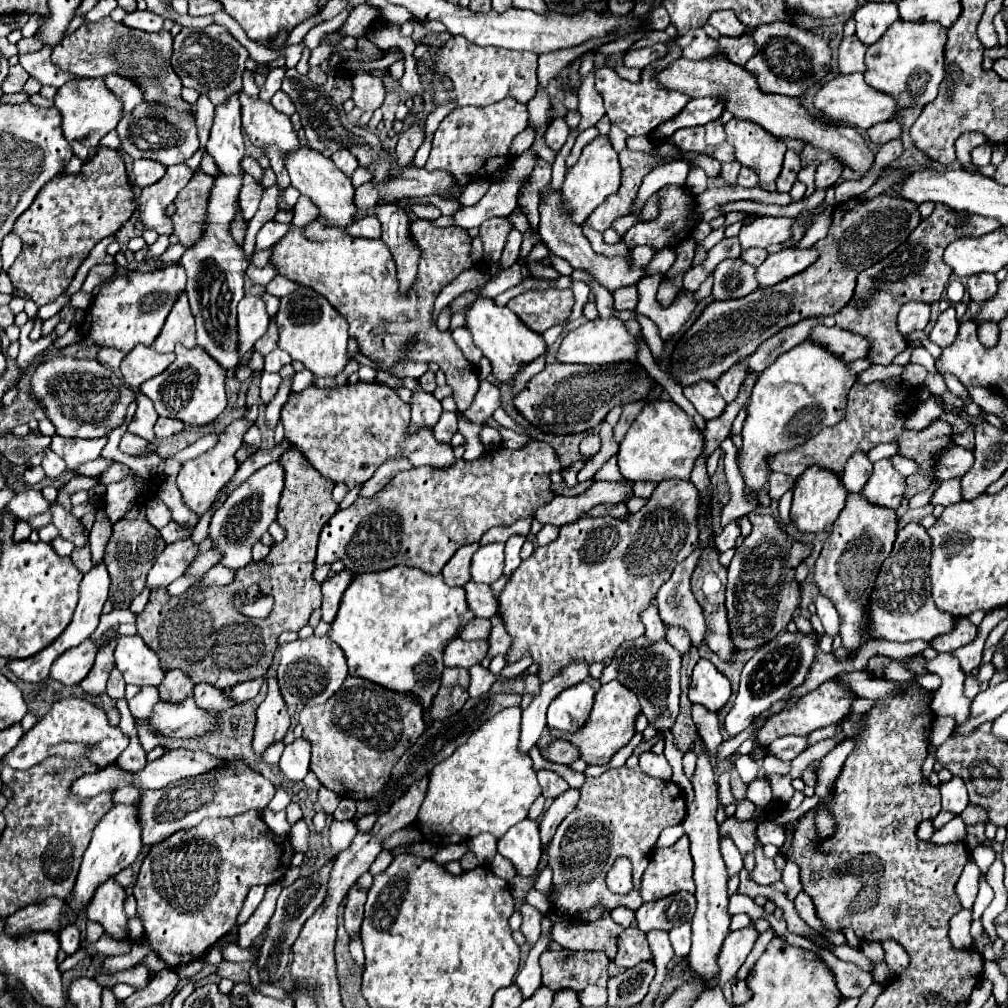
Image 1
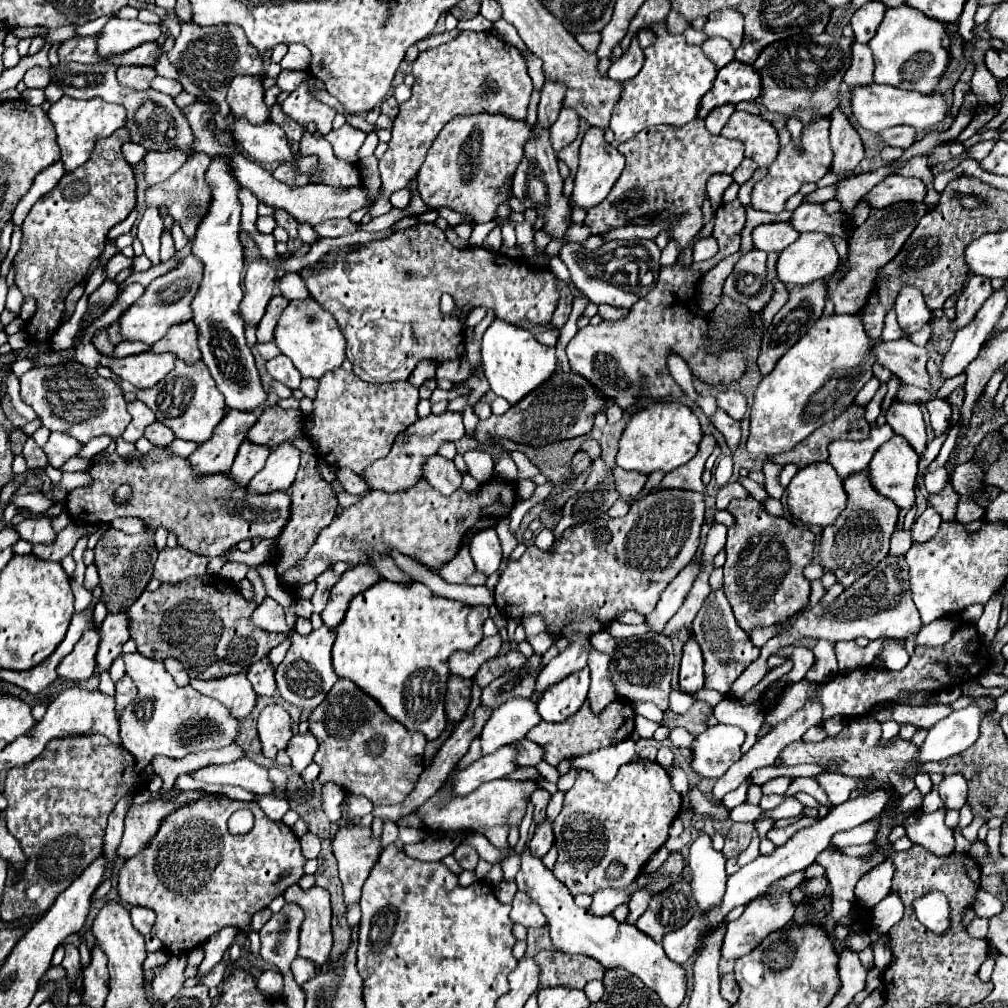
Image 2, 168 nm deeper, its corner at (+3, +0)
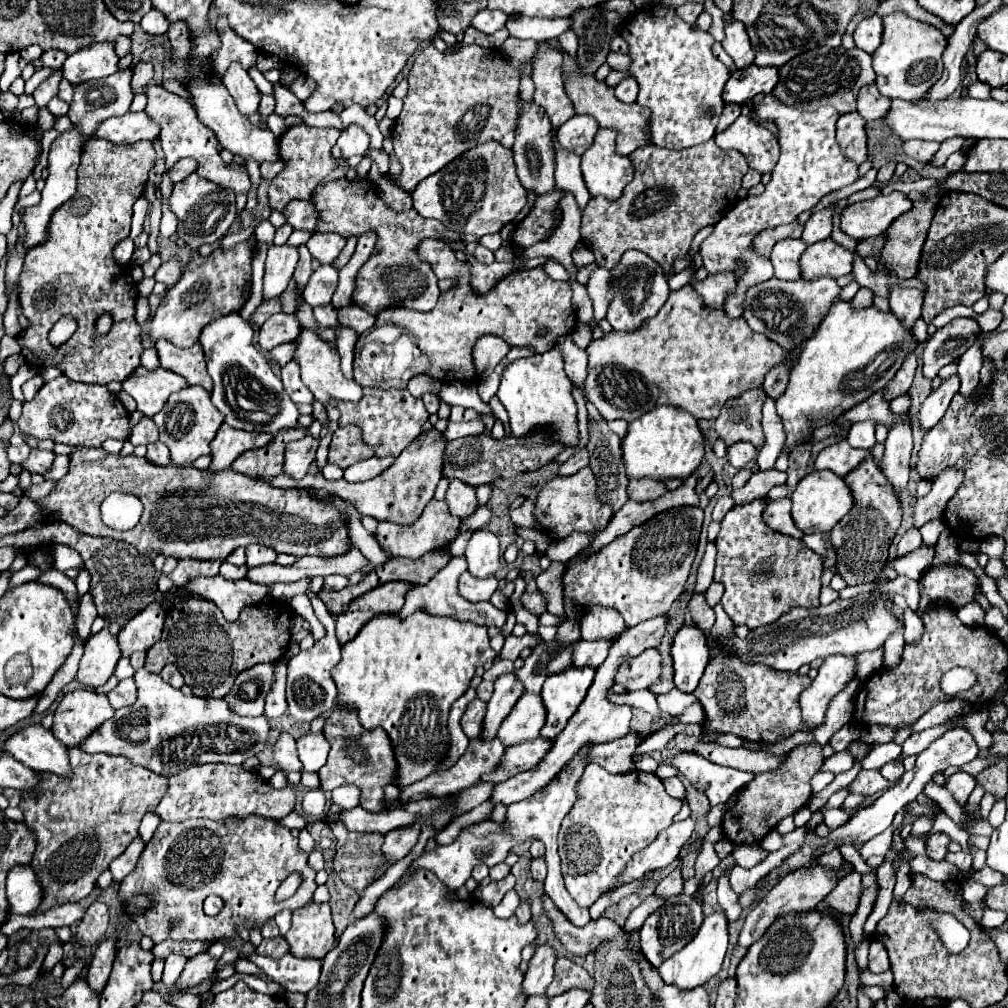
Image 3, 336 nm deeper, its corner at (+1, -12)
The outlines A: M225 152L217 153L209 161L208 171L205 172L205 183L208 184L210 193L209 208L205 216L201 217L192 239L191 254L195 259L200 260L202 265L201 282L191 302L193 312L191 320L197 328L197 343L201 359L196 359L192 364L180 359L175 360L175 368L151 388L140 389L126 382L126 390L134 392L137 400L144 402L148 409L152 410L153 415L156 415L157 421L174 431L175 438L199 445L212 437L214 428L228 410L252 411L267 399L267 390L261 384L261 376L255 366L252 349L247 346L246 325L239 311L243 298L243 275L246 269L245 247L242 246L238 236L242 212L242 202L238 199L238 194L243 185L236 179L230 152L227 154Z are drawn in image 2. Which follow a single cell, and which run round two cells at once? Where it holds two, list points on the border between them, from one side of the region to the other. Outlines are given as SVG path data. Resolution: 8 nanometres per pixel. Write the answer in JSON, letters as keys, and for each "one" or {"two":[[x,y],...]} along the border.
{"A":{"two":[[201,358],[215,386],[224,397],[225,406],[228,409]]}}

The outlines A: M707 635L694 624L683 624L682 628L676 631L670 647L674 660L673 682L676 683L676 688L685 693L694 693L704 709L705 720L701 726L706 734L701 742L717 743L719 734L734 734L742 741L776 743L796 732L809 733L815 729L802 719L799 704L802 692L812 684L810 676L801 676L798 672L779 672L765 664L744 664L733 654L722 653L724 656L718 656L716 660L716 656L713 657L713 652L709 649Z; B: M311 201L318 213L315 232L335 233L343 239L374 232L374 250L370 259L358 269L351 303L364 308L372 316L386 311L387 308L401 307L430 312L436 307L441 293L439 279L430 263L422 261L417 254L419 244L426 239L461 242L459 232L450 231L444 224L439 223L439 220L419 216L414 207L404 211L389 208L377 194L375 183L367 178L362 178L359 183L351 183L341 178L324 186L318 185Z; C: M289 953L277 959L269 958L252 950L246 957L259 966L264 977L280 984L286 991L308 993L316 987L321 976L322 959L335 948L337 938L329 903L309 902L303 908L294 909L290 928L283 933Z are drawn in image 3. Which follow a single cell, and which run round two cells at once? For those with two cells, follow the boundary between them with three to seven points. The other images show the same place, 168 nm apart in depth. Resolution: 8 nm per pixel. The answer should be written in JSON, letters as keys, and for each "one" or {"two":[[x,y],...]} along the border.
{"A":{"two":[[712,656],[693,689],[694,692]]},"B":"one","C":{"two":[[288,953],[298,957],[321,959]]}}

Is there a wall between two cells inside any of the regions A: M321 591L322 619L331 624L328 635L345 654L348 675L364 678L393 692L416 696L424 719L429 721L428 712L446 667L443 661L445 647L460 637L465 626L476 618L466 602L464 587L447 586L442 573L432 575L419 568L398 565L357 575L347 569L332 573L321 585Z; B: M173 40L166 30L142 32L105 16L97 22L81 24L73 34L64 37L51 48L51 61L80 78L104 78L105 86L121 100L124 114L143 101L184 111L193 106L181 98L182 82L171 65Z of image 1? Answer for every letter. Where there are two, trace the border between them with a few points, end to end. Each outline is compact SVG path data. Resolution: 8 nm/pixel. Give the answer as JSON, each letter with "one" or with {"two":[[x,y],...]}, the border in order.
{"A":{"two":[[356,575],[342,593],[336,616],[331,624]]},"B":{"two":[[104,79],[109,73],[130,78],[142,91],[144,100]]}}

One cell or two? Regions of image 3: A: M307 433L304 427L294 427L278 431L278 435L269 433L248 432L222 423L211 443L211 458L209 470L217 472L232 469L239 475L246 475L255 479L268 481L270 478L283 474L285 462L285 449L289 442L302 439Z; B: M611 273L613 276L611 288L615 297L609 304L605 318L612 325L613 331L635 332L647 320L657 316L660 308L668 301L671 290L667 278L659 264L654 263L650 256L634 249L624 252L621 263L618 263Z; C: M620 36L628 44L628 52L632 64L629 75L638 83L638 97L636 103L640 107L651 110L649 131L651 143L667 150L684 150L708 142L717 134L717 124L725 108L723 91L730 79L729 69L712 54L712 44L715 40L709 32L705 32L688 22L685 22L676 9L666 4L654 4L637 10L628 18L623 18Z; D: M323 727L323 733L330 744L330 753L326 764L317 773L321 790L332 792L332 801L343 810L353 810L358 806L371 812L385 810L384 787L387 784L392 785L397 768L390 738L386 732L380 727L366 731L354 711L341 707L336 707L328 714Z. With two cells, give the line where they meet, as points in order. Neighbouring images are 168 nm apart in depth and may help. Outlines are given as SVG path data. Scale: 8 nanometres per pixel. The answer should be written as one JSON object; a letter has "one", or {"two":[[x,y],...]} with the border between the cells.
{"A":{"two":[[275,435],[267,445],[244,451],[229,466],[230,468]]},"B":"one","C":"one","D":{"two":[[332,792],[339,785],[352,783],[360,791],[360,805]]}}

